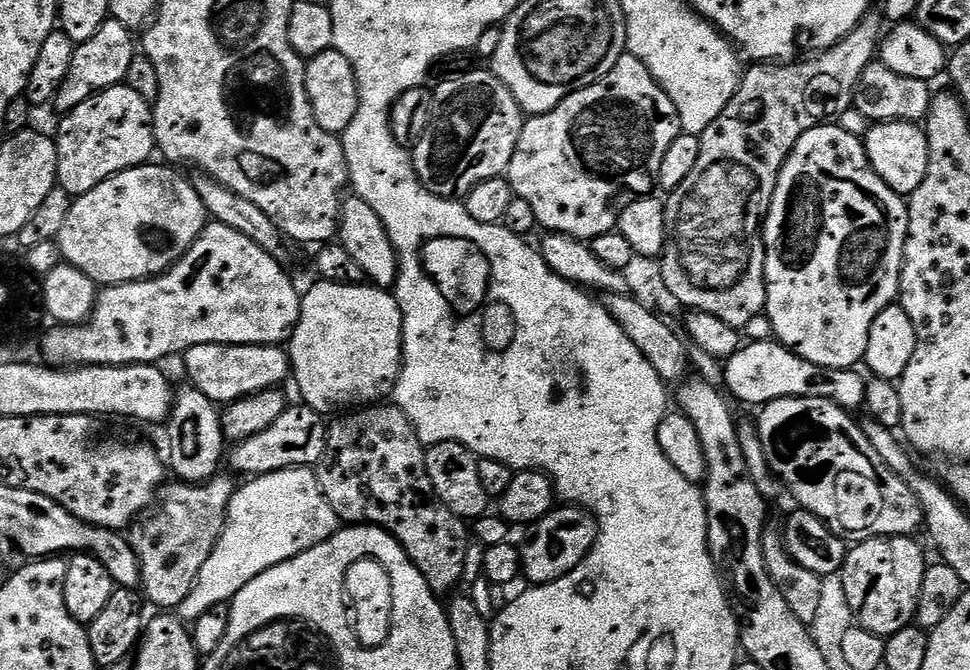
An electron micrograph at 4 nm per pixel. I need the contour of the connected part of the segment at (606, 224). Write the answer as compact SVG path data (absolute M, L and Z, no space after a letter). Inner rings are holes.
M625 54L618 62L618 66L614 66L614 70L610 70L610 74L606 74L606 78L602 78L597 84L591 84L582 90L570 93L554 110L543 112L541 116L529 115L525 119L522 134L518 138L518 146L514 146L514 158L510 162L506 178L510 182L513 193L519 199L530 202L536 215L537 225L541 229L544 228L548 232L561 232L564 236L572 236L576 240L590 242L596 236L613 231L619 225L622 210L626 210L626 206L630 206L630 202L639 200L642 196L653 195L657 191L662 158L666 158L666 150L670 150L670 142L674 142L674 138L678 138L681 134L680 115L674 102L650 74L647 66L638 58Z

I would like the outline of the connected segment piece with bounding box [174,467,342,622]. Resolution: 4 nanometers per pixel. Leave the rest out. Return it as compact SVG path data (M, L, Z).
M311 467L287 468L271 472L265 476L253 476L241 483L228 504L228 516L224 520L224 529L218 538L218 546L214 546L214 554L206 558L206 566L198 574L198 582L190 594L182 601L174 612L181 621L191 622L202 618L206 610L219 604L228 604L258 574L326 542L341 527L342 521L336 517L330 502L322 494L322 486L318 486L318 478Z

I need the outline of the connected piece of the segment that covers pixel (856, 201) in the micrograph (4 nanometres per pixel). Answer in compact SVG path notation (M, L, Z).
M836 122L820 124L814 130L802 134L778 174L778 186L774 190L774 198L762 225L762 243L766 254L764 277L768 283L764 312L772 323L773 337L794 354L806 358L806 362L814 362L827 368L856 368L866 354L866 342L870 342L870 326L874 326L874 318L878 318L878 314L882 314L882 310L886 310L891 304L897 303L900 294L904 247L908 241L908 205L905 197L899 196L891 186L882 182L882 178L878 178L868 161L863 139L838 125Z

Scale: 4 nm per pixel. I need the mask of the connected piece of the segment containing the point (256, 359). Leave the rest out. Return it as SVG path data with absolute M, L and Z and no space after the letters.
M203 344L194 346L183 353L184 372L188 375L187 383L198 389L206 398L210 398L217 406L233 404L235 400L241 400L247 396L253 396L259 392L271 392L281 387L284 379L289 379L290 363L289 353L283 347L267 344L266 346L234 346L233 344Z

